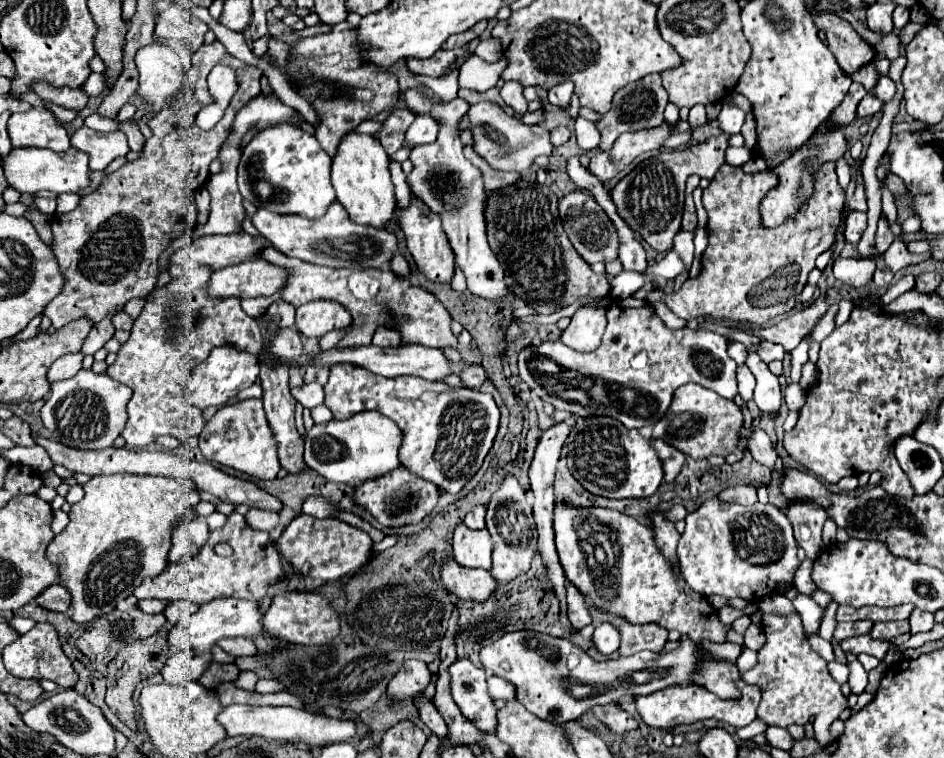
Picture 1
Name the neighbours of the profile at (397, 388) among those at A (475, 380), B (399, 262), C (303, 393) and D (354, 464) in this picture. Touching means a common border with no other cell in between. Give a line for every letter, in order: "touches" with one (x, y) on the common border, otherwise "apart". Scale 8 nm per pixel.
A: touches (470, 388)
B: apart
C: touches (324, 395)
D: touches (385, 416)

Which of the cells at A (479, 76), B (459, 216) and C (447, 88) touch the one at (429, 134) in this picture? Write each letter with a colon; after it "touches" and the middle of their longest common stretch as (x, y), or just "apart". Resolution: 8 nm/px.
A: apart
B: touches (436, 136)
C: apart

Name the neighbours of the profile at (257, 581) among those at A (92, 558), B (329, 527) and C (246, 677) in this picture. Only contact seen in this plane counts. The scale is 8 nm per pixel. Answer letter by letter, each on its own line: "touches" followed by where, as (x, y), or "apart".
A: touches (151, 577)
B: touches (280, 556)
C: apart

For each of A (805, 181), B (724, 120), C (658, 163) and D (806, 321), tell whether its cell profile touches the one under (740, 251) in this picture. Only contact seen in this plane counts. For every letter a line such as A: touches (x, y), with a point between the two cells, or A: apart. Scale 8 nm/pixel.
A: touches (800, 206)
B: apart
C: touches (717, 171)
D: touches (760, 327)

